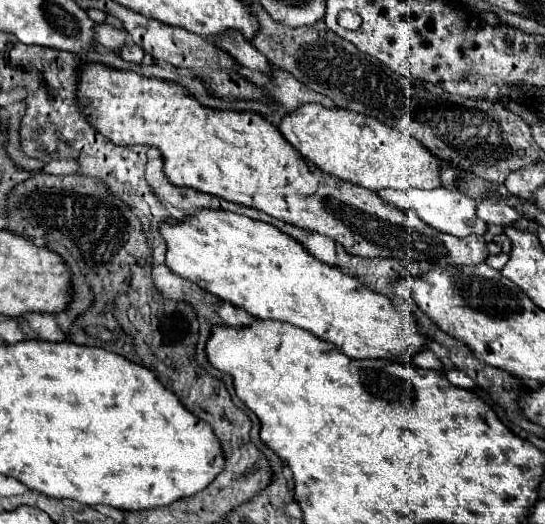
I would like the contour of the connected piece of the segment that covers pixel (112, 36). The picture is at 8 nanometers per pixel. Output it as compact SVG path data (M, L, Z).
M95 24L93 32L95 32L95 40L109 50L119 50L127 42L127 32L117 30L109 24Z

